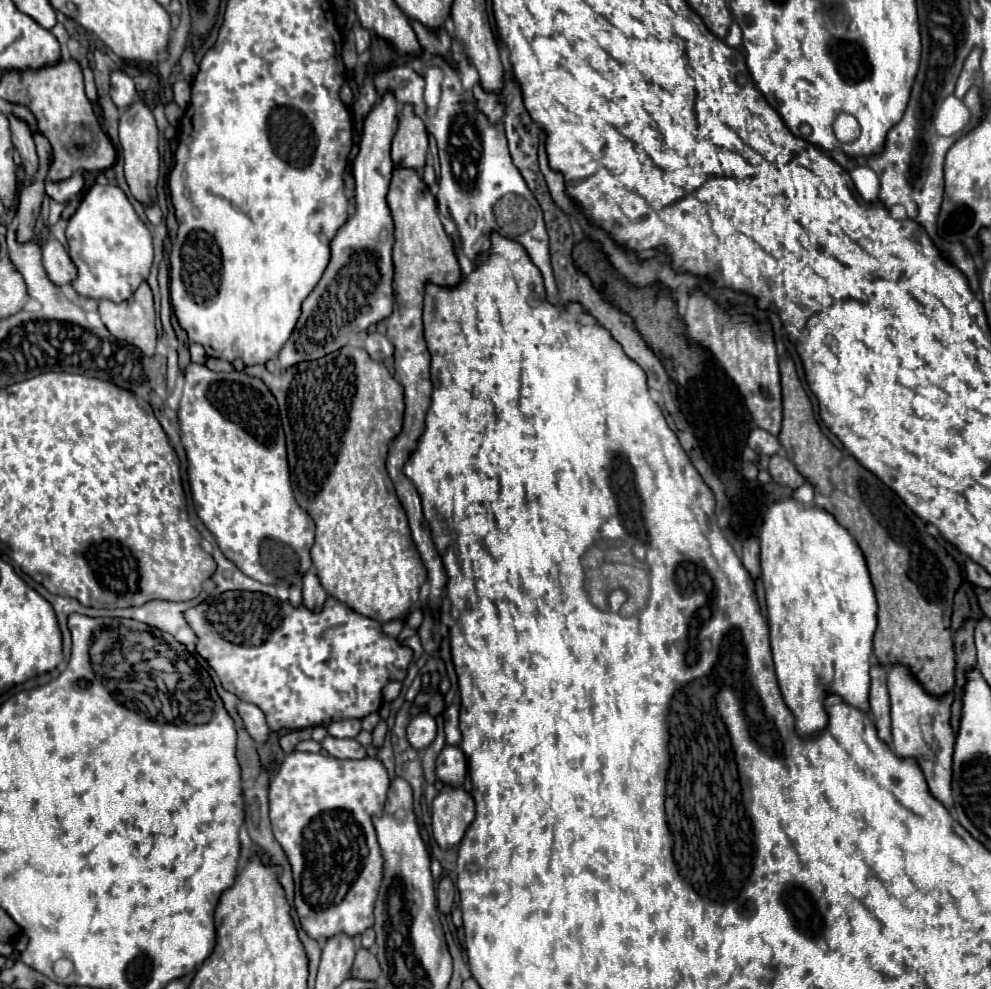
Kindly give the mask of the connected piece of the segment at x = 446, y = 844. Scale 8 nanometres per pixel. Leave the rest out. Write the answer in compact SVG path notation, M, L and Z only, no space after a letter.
M443 786L433 800L433 838L441 850L457 846L475 818L475 802L463 788Z

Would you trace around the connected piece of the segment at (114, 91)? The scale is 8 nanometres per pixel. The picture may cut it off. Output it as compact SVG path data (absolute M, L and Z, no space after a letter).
M111 70L111 88L109 88L109 96L113 98L115 106L119 110L129 108L129 104L135 100L135 84L133 80L123 72L123 70Z

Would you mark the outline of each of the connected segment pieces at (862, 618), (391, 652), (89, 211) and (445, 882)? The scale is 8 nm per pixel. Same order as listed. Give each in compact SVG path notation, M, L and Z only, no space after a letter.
M787 498L767 506L761 526L761 578L765 584L767 618L771 626L771 650L777 680L797 720L797 734L809 736L827 724L823 698L827 690L841 694L855 708L869 710L869 668L873 634L877 628L877 602L869 568L857 540L823 508L805 508L799 500Z
M223 592L223 602L221 602L221 596L219 598L207 598L199 606L189 608L185 612L185 620L189 622L189 626L193 628L193 632L199 636L197 652L219 674L219 680L221 680L223 688L229 690L231 694L235 694L239 700L251 702L251 704L259 706L263 710L263 714L267 716L267 724L269 724L269 728L273 732L279 732L279 730L301 730L301 728L309 728L309 726L327 726L331 722L345 720L345 718L357 718L357 720L367 718L371 712L377 712L379 710L379 706L383 702L383 686L389 684L391 680L405 680L409 662L413 658L413 650L409 646L399 644L397 638L387 636L381 630L381 624L377 620L371 620L367 616L357 614L355 610L351 610L349 606L345 606L343 602L339 602L333 596L329 596L325 600L325 604L323 604L323 608L319 612L311 612L303 604L301 606L291 606L289 600L281 602L281 600L271 598L267 594L261 594L261 592Z
M93 184L87 190L77 212L69 220L67 246L77 266L77 278L71 282L73 290L95 300L123 302L131 298L139 284L147 280L153 264L151 232L139 220L125 192L111 184Z
M443 878L441 884L439 884L439 890L437 890L437 902L439 902L439 910L441 910L443 914L449 914L449 912L451 912L453 896L455 896L453 882L451 882L449 878Z

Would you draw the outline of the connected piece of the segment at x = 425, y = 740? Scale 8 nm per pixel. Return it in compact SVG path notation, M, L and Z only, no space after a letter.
M427 712L415 716L411 720L411 724L407 726L407 740L415 750L425 750L433 738L435 738L437 726L435 726L435 718Z

